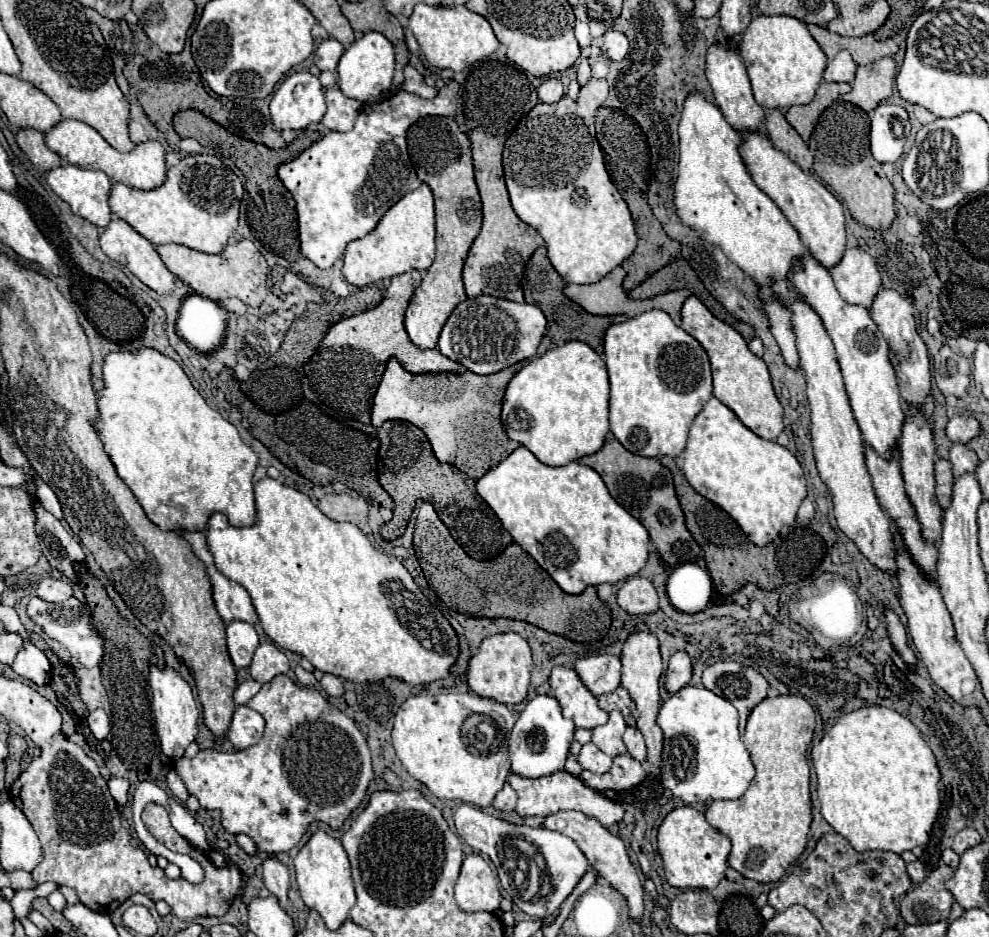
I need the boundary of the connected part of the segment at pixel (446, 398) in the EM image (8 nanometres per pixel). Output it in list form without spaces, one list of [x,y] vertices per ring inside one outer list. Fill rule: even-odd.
[[[391,357],[387,361],[387,369],[381,379],[385,383],[377,387],[377,393],[373,397],[371,425],[381,427],[389,419],[409,421],[427,435],[435,451],[435,457],[441,463],[455,465],[465,475],[479,479],[519,447],[517,441],[511,441],[507,437],[499,413],[507,383],[517,371],[525,367],[525,363],[527,361],[515,363],[493,375],[475,375],[471,371],[465,371],[463,375],[455,373],[413,375],[405,371],[395,357]]]

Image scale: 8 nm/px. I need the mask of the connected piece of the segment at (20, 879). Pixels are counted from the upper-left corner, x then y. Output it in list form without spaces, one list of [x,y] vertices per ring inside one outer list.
[[[13,871],[13,873],[7,873],[7,879],[9,879],[9,885],[15,887],[15,883],[21,883],[25,887],[35,887],[35,881],[31,879],[31,873],[27,871]]]

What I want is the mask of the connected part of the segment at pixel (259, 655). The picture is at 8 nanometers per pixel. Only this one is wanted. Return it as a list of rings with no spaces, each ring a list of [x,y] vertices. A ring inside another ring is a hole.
[[[261,643],[253,655],[249,673],[255,681],[267,683],[277,675],[289,673],[289,663],[279,647],[275,647],[273,643]]]

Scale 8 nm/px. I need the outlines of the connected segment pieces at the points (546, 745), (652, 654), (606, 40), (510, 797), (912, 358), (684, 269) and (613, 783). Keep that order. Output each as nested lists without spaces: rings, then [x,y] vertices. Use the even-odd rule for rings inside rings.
[[[535,695],[519,715],[511,735],[509,735],[509,757],[511,757],[511,771],[521,777],[543,777],[557,771],[563,771],[569,747],[573,743],[575,723],[565,719],[561,713],[561,705],[555,697],[549,695]],[[535,733],[539,735],[535,741]]]
[[[631,633],[623,645],[621,653],[621,663],[623,663],[623,675],[621,675],[621,685],[629,691],[631,695],[631,713],[637,719],[637,729],[643,733],[645,743],[647,743],[647,761],[657,769],[657,777],[661,779],[661,769],[663,769],[663,731],[655,723],[657,713],[661,707],[661,695],[659,695],[659,677],[663,673],[663,663],[661,663],[661,653],[659,653],[659,639],[653,633]]]
[[[607,31],[603,35],[603,45],[601,45],[601,51],[603,55],[607,55],[609,59],[623,59],[627,53],[629,53],[629,41],[623,33],[619,31]]]
[[[505,783],[505,787],[497,793],[497,797],[493,801],[493,807],[497,811],[515,811],[515,791],[509,783]]]
[[[881,289],[875,295],[875,301],[871,305],[871,317],[877,323],[877,327],[881,329],[883,337],[887,339],[891,351],[889,351],[889,359],[893,363],[897,381],[899,381],[899,389],[901,395],[905,399],[905,403],[913,403],[923,407],[925,405],[925,397],[931,391],[931,373],[929,373],[929,355],[927,355],[927,347],[921,341],[917,329],[915,329],[915,317],[913,317],[913,305],[907,297],[899,295],[893,289]]]
[[[677,259],[669,265],[665,265],[663,269],[659,269],[657,273],[653,273],[647,281],[643,281],[633,291],[629,291],[629,297],[631,299],[649,299],[659,293],[673,291],[673,289],[689,289],[695,297],[699,297],[705,303],[707,309],[711,309],[711,313],[715,313],[715,317],[719,317],[721,321],[727,321],[727,325],[739,329],[739,333],[743,333],[745,341],[751,341],[755,337],[755,331],[751,325],[735,321],[727,313],[727,309],[721,303],[717,303],[717,299],[703,287],[697,273],[691,269],[691,265],[685,259]]]
[[[629,753],[617,755],[613,759],[613,767],[603,774],[595,774],[591,771],[583,770],[579,778],[583,779],[591,789],[605,791],[605,789],[615,789],[615,791],[625,791],[635,787],[645,779],[645,771],[639,761],[635,761]]]

